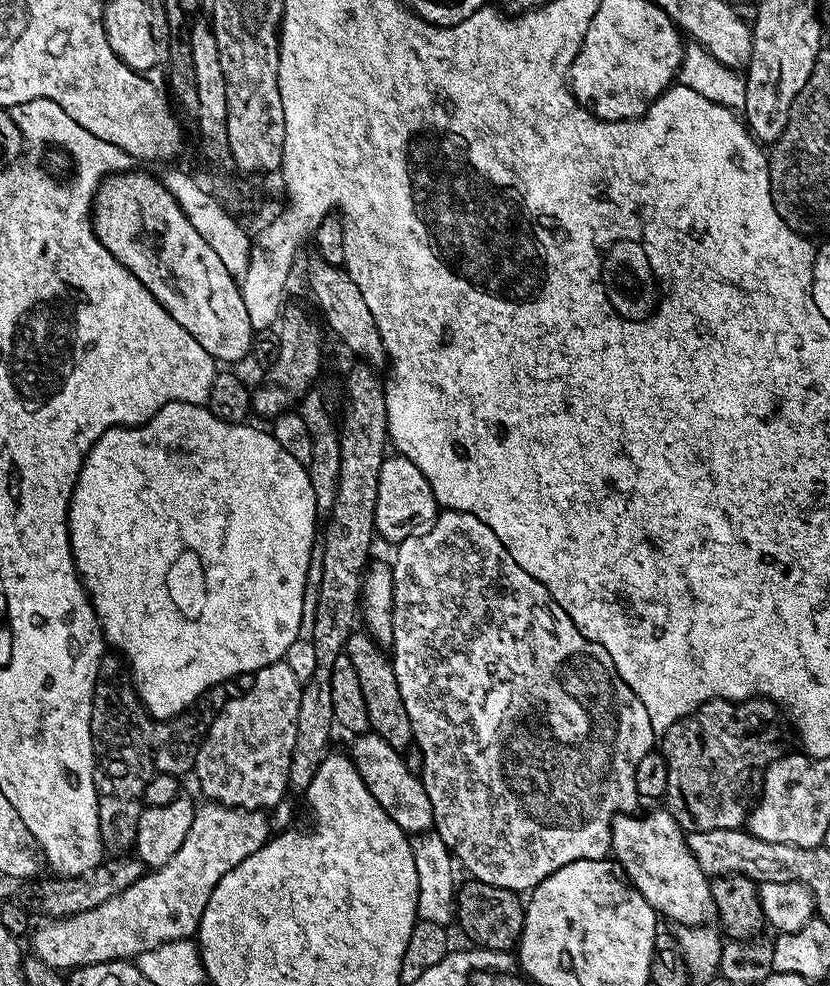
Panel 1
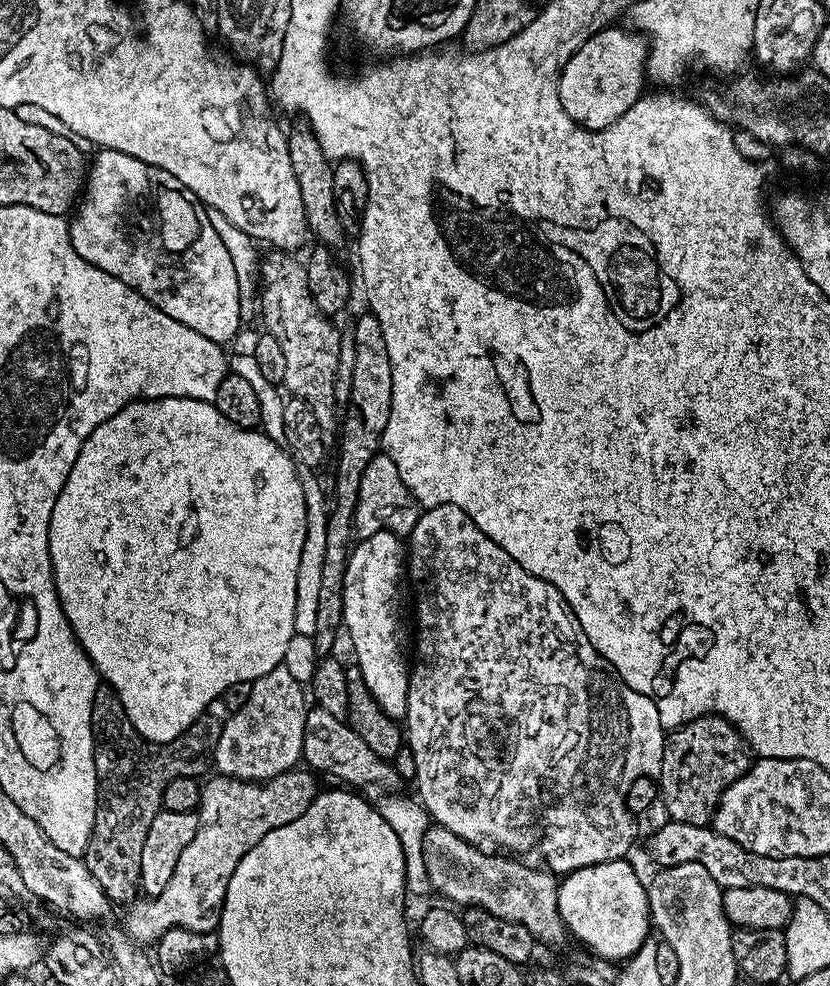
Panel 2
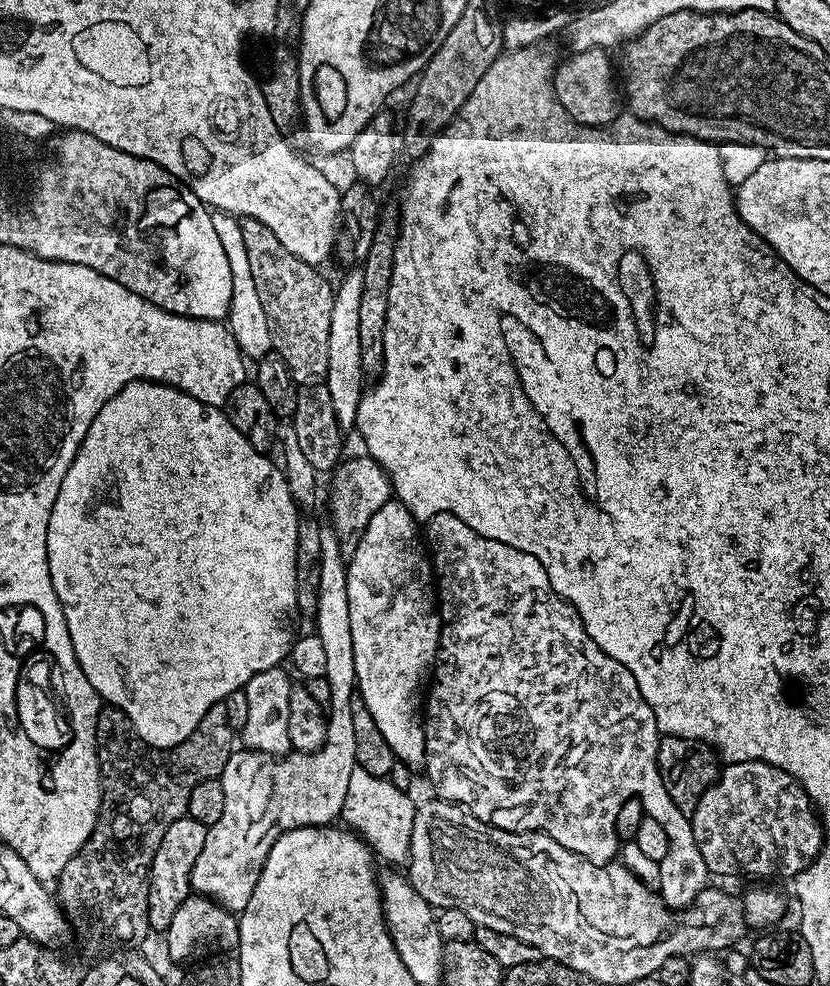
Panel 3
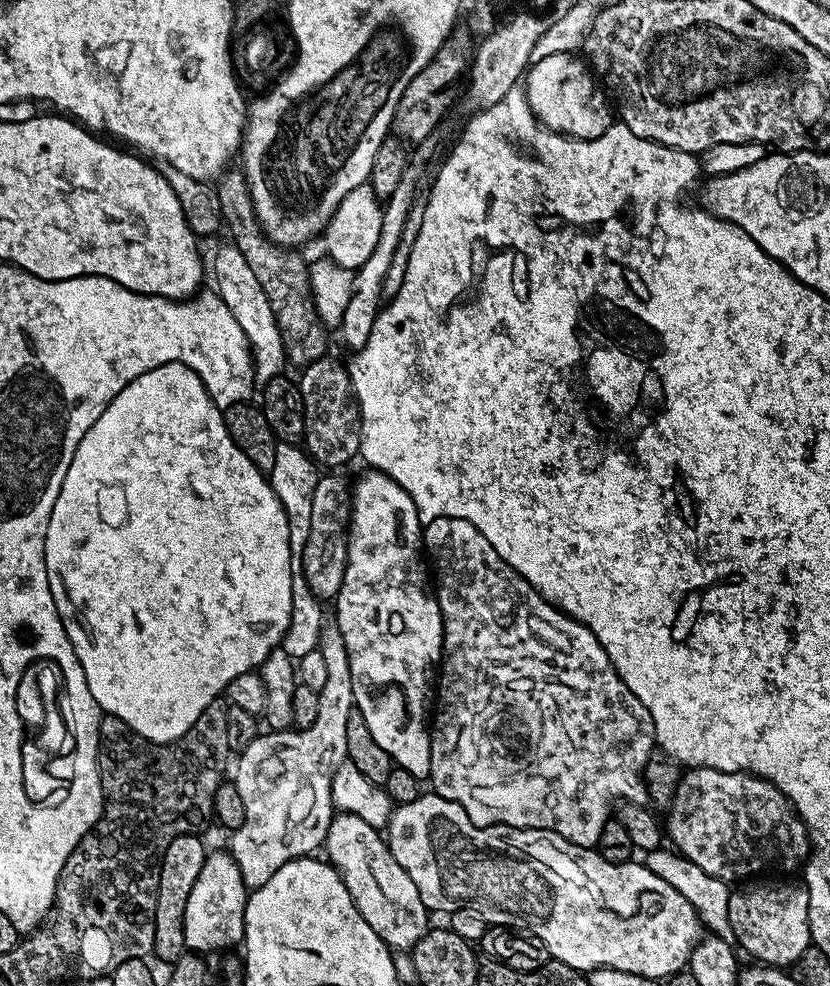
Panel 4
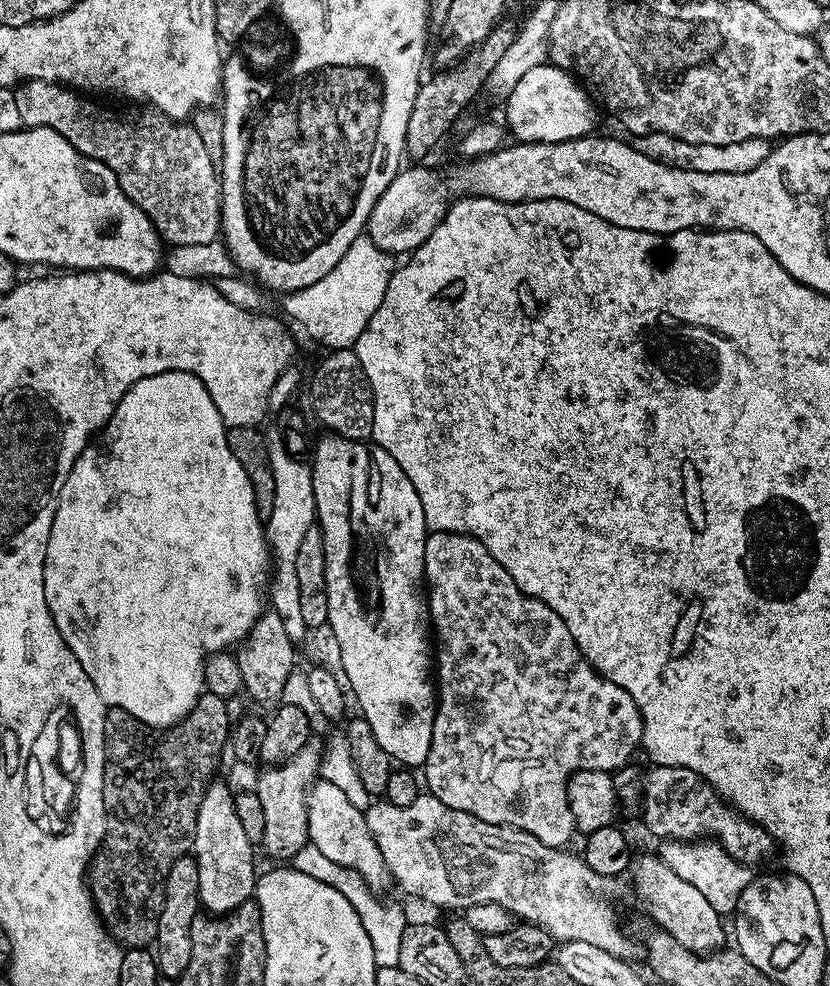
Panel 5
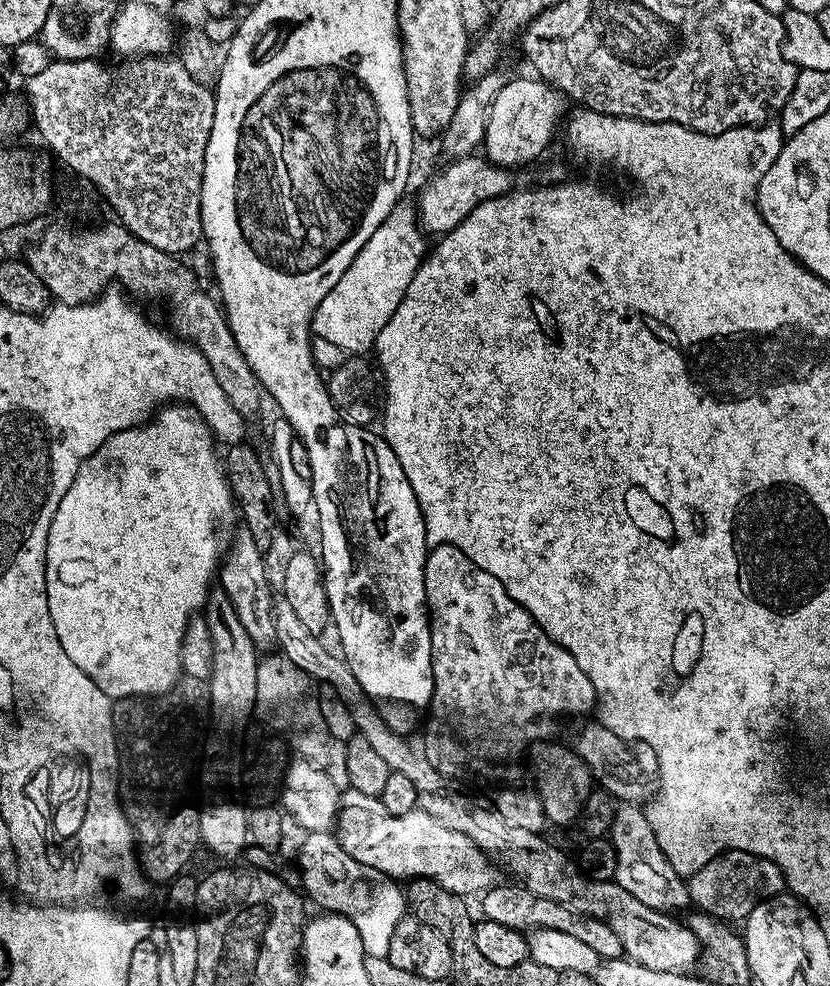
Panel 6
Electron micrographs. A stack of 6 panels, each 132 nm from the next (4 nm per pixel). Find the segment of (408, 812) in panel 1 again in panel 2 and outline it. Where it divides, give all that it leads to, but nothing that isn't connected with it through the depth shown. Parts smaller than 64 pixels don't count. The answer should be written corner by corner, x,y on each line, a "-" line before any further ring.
319,706
308,708
302,750
304,751
303,763
309,769
317,773
325,772
328,776
337,776
340,779
337,781
353,786
355,789
365,790
364,788
372,787
396,790
399,789
396,787
401,787
400,776
394,771
389,761
378,758
378,754
374,754
370,746
366,746
362,738
358,738
358,734
354,734
354,730
347,722
334,718
334,714
322,710

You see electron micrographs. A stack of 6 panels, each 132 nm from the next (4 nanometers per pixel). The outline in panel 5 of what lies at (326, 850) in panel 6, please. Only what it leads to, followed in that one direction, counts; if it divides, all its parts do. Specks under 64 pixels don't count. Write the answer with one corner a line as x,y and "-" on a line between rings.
306,843
298,854
293,856
293,868
315,878
320,882
333,886
350,904
362,921
362,926
366,929
366,934
370,937
371,946
374,951
374,960
377,968
397,968
399,967
398,957
401,949
401,938
408,925
403,910
394,904
384,904
376,896
377,893
369,887
366,881
357,871
350,870
349,867
341,866
338,862
333,862
318,850
317,846

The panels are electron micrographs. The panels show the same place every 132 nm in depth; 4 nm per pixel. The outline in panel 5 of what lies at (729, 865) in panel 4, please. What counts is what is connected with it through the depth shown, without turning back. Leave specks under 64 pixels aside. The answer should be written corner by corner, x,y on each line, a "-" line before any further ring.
665,764
649,769
644,772
642,821
661,841
704,842
711,838
741,866
760,864
772,848
774,852
772,835
725,802
694,770

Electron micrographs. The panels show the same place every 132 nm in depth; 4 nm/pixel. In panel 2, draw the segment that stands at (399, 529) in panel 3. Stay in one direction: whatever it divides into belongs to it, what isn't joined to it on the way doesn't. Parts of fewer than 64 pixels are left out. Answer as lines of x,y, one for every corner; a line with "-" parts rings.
391,530
370,534
370,538
360,540
348,553
348,565
344,575
344,622
343,631
348,632
352,652
356,655
355,667
362,670
370,694
398,722
408,714
408,673
410,656
404,653
404,584
406,588
406,544

